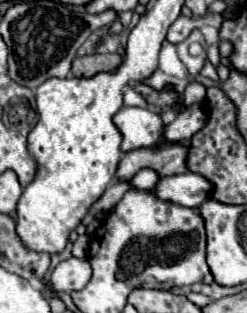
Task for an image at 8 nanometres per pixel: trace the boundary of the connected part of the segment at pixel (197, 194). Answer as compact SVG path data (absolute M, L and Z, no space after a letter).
M197 172L165 176L155 188L155 192L163 196L163 200L175 200L175 204L183 204L187 208L197 208L199 204L203 204L211 196L211 190L211 180Z

